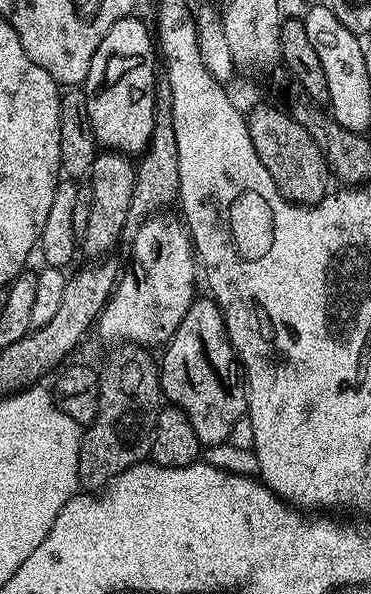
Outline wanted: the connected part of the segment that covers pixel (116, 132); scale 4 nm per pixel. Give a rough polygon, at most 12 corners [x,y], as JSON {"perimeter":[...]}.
{"perimeter":[[131,54],[117,84],[82,90],[96,142],[133,154],[151,136],[157,66]]}

